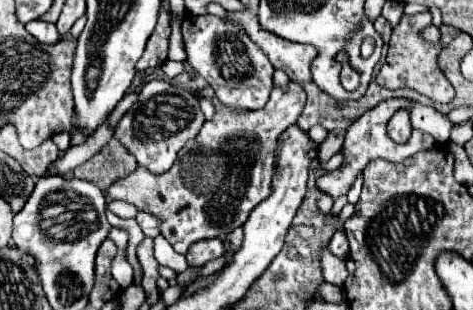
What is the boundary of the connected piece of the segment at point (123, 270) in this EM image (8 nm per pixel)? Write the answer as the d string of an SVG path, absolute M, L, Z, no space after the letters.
M113 260L111 272L113 272L113 278L117 280L117 284L121 286L121 290L125 290L127 286L133 284L133 268L129 266L127 260Z

